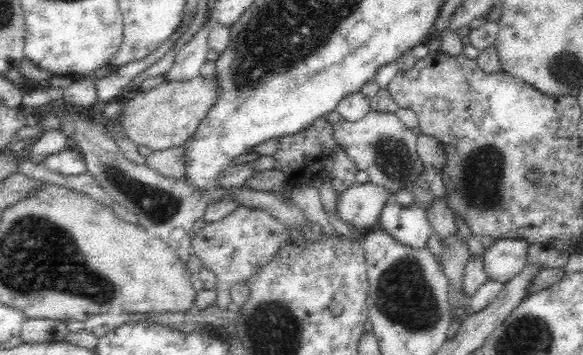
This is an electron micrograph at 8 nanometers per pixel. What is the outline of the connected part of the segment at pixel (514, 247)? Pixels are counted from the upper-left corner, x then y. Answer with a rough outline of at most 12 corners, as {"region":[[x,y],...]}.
{"region":[[498,238],[484,251],[488,280],[505,284],[527,264],[526,239]]}

